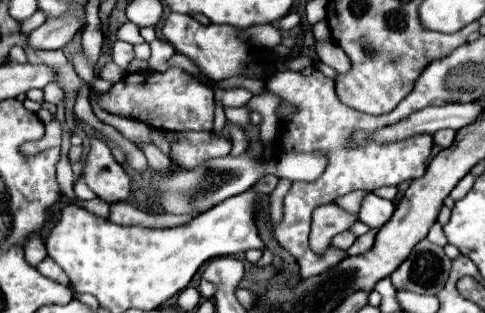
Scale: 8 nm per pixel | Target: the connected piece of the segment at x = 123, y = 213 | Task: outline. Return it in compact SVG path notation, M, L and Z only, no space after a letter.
M117 202L111 206L111 214L109 220L121 226L151 226L151 228L163 228L163 226L179 226L179 224L187 224L189 220L193 220L197 216L197 212L193 214L185 214L185 216L175 216L175 214L147 214L137 210L133 204L129 202Z

